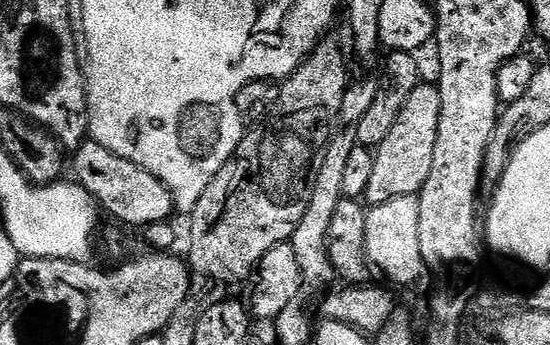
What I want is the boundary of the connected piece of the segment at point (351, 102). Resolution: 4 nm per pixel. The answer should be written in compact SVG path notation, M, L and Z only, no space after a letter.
M373 77L373 79L363 79L360 83L352 82L348 86L345 101L341 101L339 117L344 124L347 122L349 125L348 127L340 126L332 134L331 142L323 150L323 158L315 168L315 177L311 184L309 209L305 209L305 217L301 217L301 225L297 225L293 237L289 240L293 245L293 253L297 253L297 265L303 274L306 290L323 293L332 286L331 282L336 282L337 276L333 269L333 261L329 261L329 245L327 244L329 225L333 221L333 213L337 205L345 198L341 189L343 170L349 161L349 153L353 153L357 145L355 128L351 125L361 121L361 117L372 107L373 101L376 100L378 85L379 79Z

